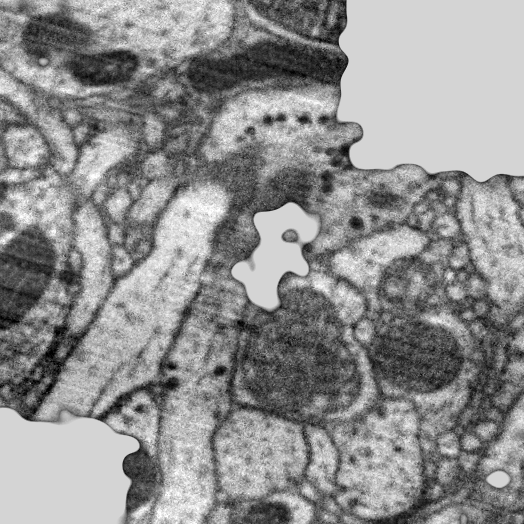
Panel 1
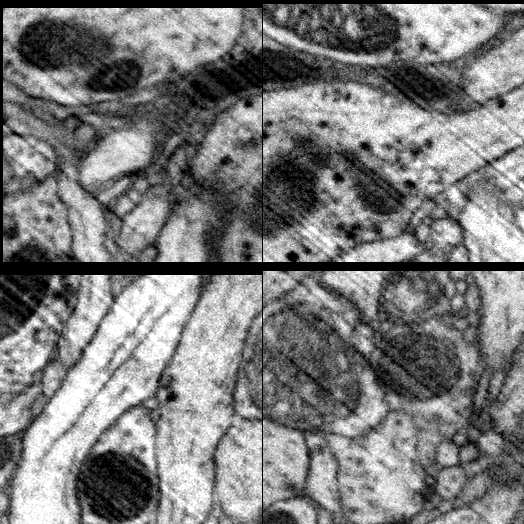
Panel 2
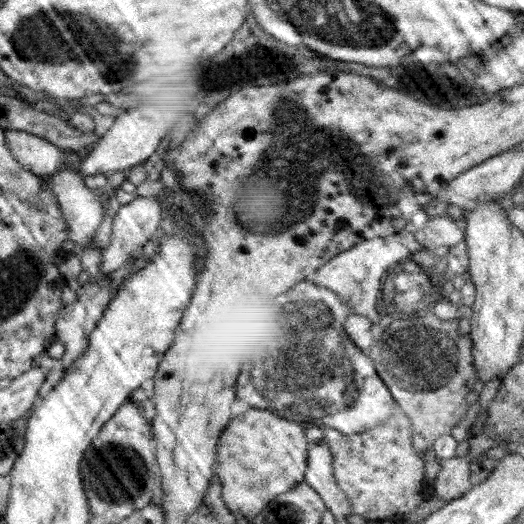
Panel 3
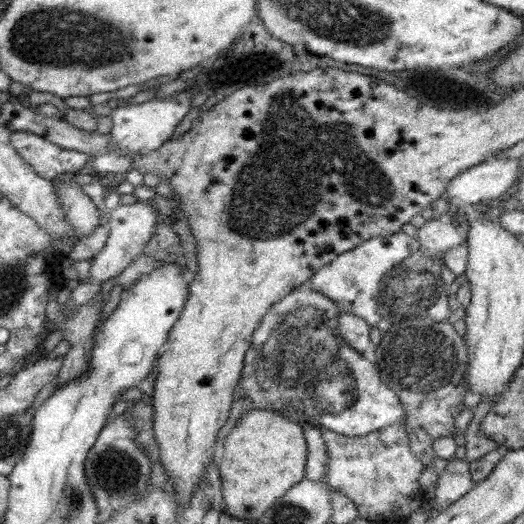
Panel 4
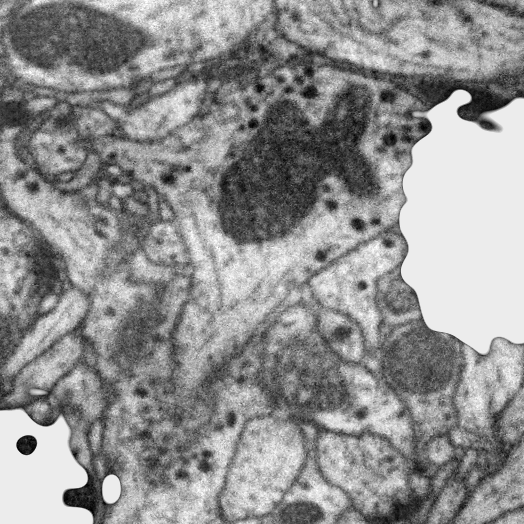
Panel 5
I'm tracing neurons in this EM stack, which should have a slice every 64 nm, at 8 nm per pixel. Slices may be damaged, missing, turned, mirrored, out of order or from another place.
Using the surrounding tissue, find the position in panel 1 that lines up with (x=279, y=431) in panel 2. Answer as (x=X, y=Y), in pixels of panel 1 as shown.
(x=278, y=423)

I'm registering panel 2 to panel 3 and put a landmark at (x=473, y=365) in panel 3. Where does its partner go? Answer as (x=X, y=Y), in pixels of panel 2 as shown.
(x=474, y=373)

